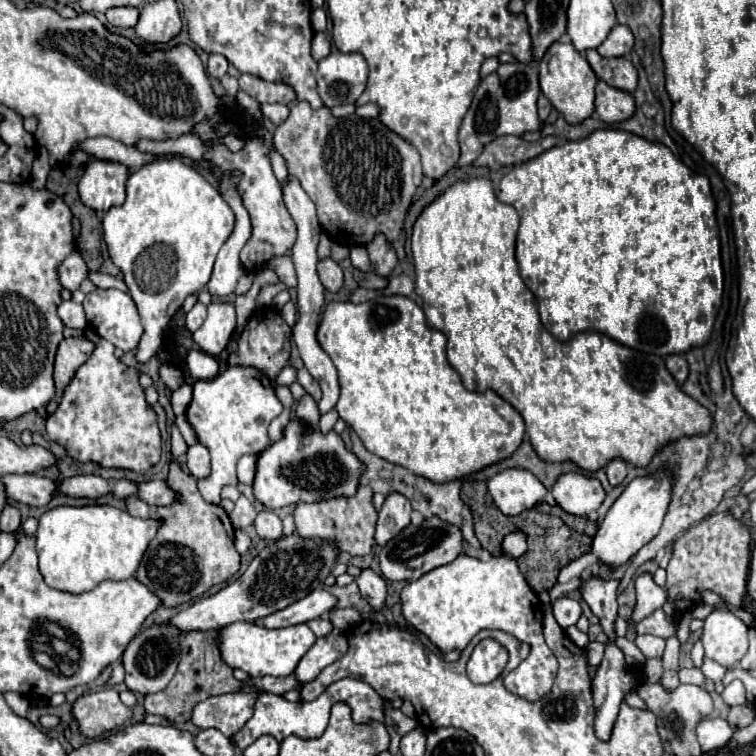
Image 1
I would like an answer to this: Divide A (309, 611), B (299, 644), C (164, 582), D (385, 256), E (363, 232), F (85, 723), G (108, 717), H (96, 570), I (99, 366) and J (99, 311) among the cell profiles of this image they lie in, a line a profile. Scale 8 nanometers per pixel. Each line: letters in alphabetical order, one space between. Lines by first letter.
A
B
C
D
E
F G
H
I
J

